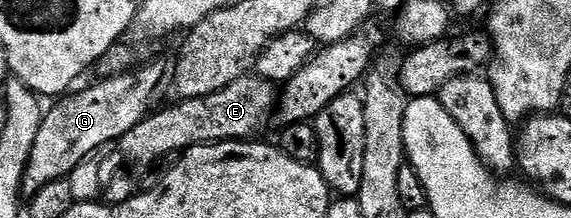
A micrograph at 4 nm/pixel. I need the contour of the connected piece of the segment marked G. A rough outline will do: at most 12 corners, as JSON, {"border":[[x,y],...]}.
{"border":[[162,63],[99,78],[43,114],[23,196],[151,114]]}

